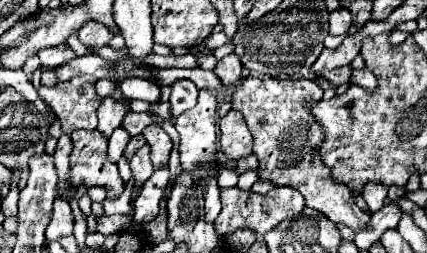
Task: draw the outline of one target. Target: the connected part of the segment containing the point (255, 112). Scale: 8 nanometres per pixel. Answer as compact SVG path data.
M250 74L248 78L242 80L242 84L232 94L232 108L244 114L246 124L254 136L254 152L256 152L260 168L262 168L262 172L260 172L262 180L272 180L274 184L296 186L304 194L308 208L322 212L336 224L344 224L344 226L350 226L354 232L362 232L368 228L370 214L364 212L354 202L352 192L348 188L344 188L342 184L336 184L336 180L330 178L330 170L320 162L320 156L318 156L322 130L320 130L320 126L316 126L316 120L312 120L308 106L314 100L320 100L322 92L324 90L312 80L278 80L278 78L268 78L268 74Z

